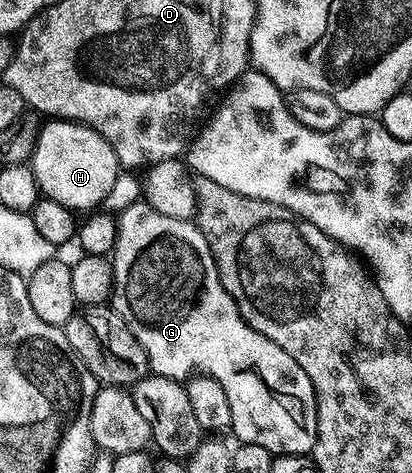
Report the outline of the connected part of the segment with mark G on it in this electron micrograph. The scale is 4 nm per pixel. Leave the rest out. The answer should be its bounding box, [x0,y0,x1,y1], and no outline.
[111,202,317,457]

